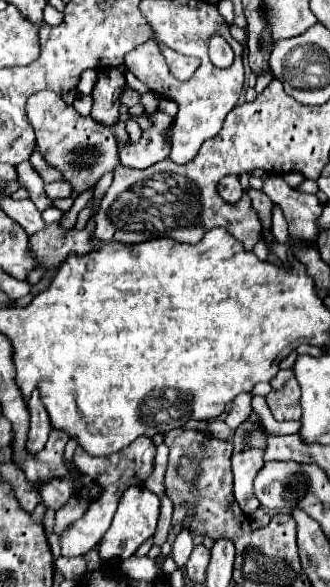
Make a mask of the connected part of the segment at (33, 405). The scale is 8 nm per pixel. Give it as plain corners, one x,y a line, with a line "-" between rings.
38,388
28,398
28,412
30,412
30,432
28,432
26,448
28,448
28,452
36,454
44,448
44,444
48,440
48,434
52,430
52,424
50,424
48,412
46,412
42,400
40,400
40,390

